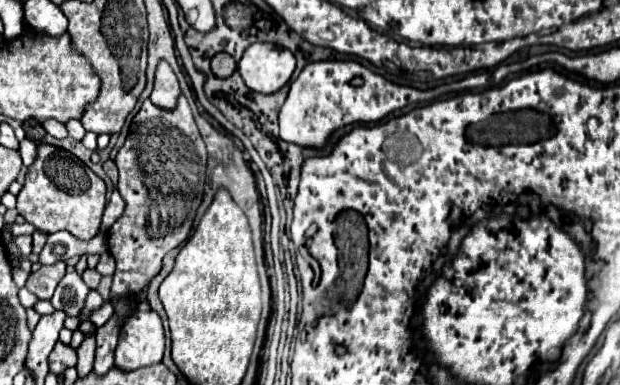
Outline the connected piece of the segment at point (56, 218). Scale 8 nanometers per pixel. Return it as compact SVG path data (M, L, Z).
M39 144L37 158L27 168L25 184L17 196L17 212L45 234L67 230L81 240L89 240L101 230L101 216L107 206L105 192L105 182L77 156L51 144Z

